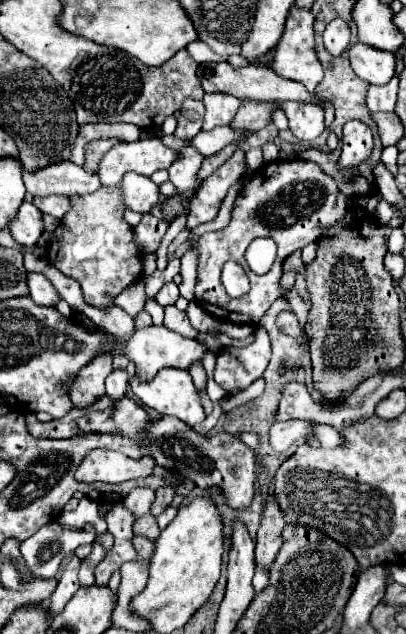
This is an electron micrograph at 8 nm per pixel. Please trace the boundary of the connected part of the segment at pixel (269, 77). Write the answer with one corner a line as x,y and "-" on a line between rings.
206,62
198,66
198,80
202,82
206,92
228,92
242,100
260,100
260,102
284,102
284,100
296,100
296,102
312,102
320,104
320,100
314,94
308,94
306,88
298,82
280,78
272,72
272,68
260,68
260,66
246,66
246,68
234,68
230,62

